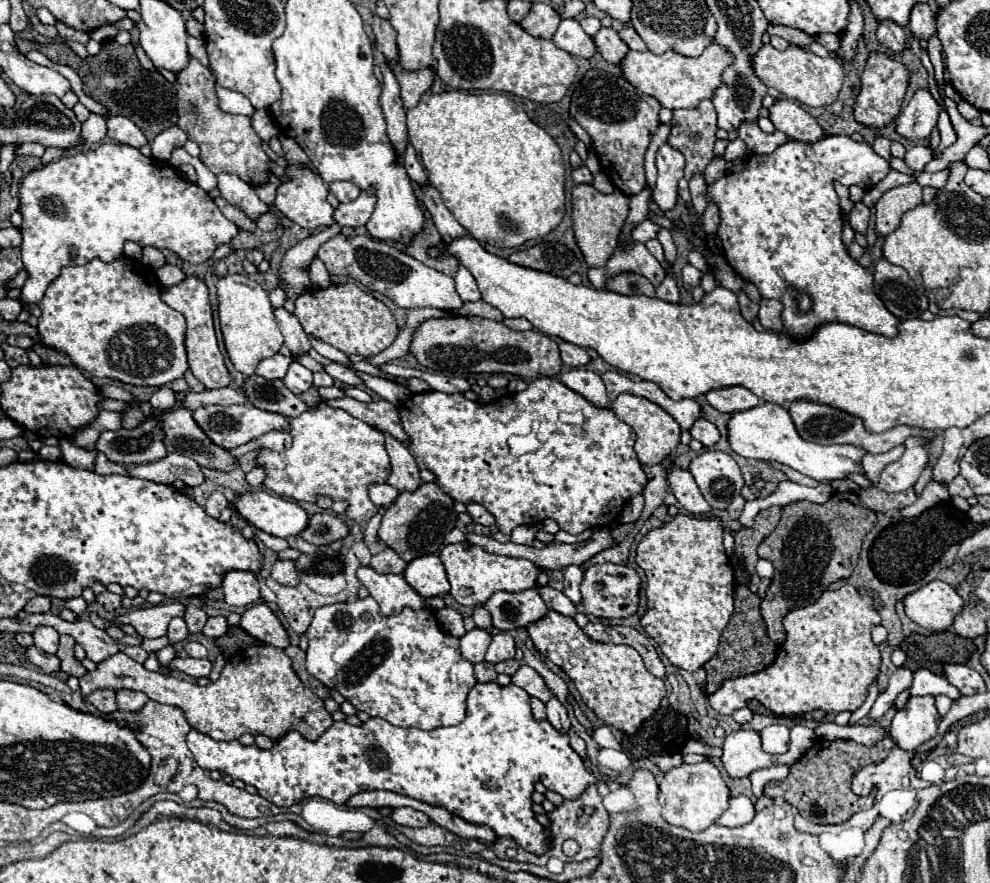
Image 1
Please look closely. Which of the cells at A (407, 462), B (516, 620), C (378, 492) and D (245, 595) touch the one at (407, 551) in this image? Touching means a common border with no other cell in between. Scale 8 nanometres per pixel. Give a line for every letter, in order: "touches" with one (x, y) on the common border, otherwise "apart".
A: touches (414, 490)
B: apart
C: touches (394, 500)
D: apart

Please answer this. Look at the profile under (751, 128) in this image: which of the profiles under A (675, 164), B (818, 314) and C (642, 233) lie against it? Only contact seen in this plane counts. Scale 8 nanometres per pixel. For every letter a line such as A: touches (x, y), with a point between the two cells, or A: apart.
A: apart
B: touches (771, 151)
C: apart

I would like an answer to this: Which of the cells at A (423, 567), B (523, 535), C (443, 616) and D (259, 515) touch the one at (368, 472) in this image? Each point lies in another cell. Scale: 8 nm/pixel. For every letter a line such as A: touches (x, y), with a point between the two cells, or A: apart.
A: apart
B: apart
C: apart
D: touches (275, 493)

